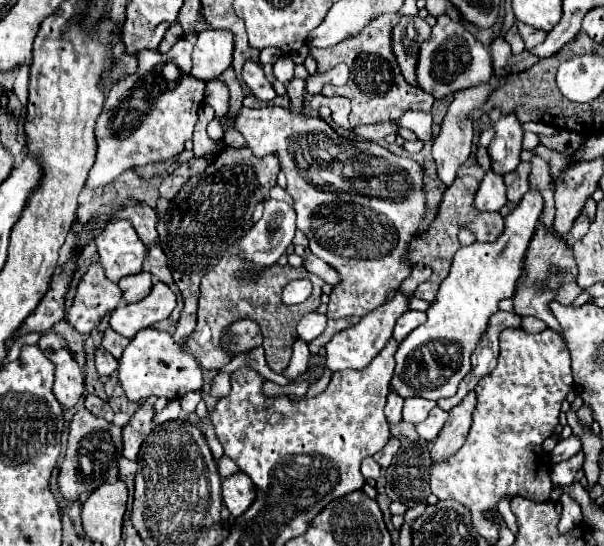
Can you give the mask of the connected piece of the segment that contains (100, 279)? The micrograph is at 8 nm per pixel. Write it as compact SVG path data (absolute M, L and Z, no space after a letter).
M91 263L77 285L69 323L79 333L91 333L101 319L121 303L121 289L109 281L99 263Z

